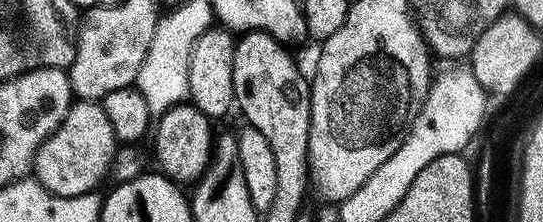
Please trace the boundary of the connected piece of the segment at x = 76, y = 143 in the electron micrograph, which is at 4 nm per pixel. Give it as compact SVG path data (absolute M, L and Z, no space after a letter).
M75 100L60 125L56 127L56 131L52 131L52 135L48 135L48 139L44 139L44 143L36 151L32 176L45 189L61 197L75 197L76 195L93 193L99 188L97 185L102 180L103 182L107 180L115 150L116 138L112 131L112 123L106 112L103 111L101 104L97 101Z

